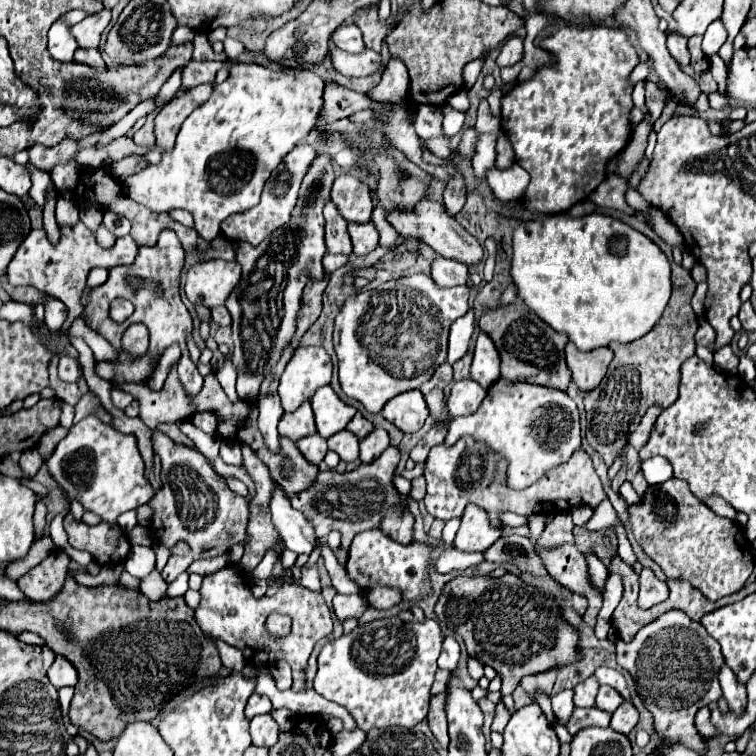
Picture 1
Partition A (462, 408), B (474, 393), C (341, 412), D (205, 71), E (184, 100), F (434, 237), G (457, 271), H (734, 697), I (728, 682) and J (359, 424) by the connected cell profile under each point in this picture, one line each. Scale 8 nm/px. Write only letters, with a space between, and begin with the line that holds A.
A B
C
D
E
F
G
H I
J

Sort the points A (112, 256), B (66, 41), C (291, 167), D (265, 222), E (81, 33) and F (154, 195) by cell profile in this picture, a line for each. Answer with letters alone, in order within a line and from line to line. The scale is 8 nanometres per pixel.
A
B
C D
E
F

